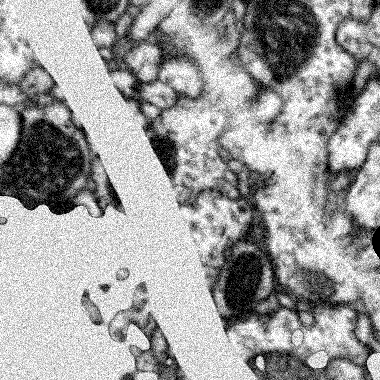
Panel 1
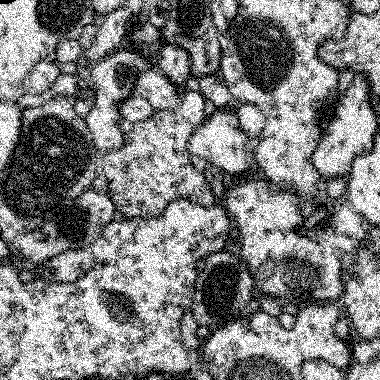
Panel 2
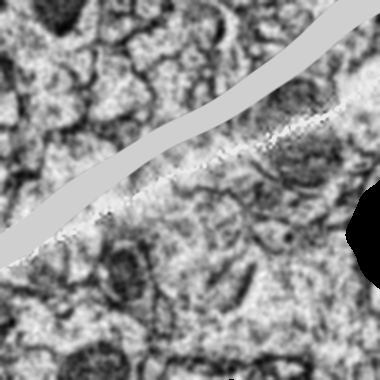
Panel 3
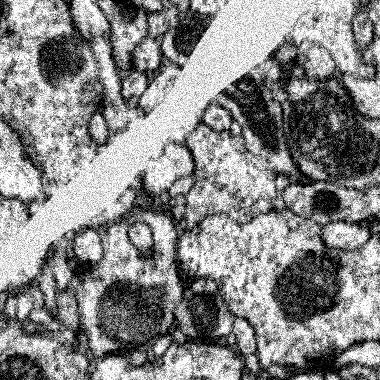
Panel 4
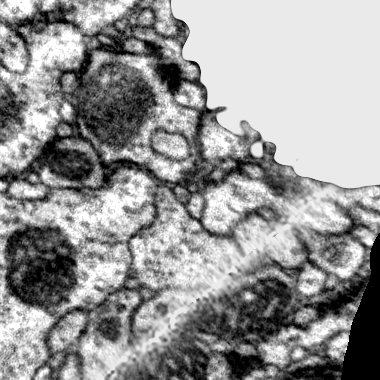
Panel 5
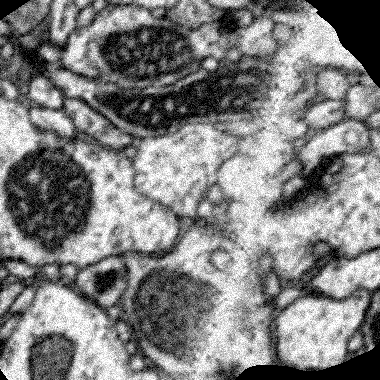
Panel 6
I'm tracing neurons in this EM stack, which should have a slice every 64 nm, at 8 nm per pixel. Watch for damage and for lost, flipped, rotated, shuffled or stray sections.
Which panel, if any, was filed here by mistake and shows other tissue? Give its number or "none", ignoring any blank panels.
none

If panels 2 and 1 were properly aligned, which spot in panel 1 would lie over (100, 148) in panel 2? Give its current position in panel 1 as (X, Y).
(92, 157)

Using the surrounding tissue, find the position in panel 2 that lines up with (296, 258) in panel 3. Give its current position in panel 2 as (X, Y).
(48, 293)

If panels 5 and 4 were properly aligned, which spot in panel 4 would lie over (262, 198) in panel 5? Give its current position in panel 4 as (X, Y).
(121, 106)

